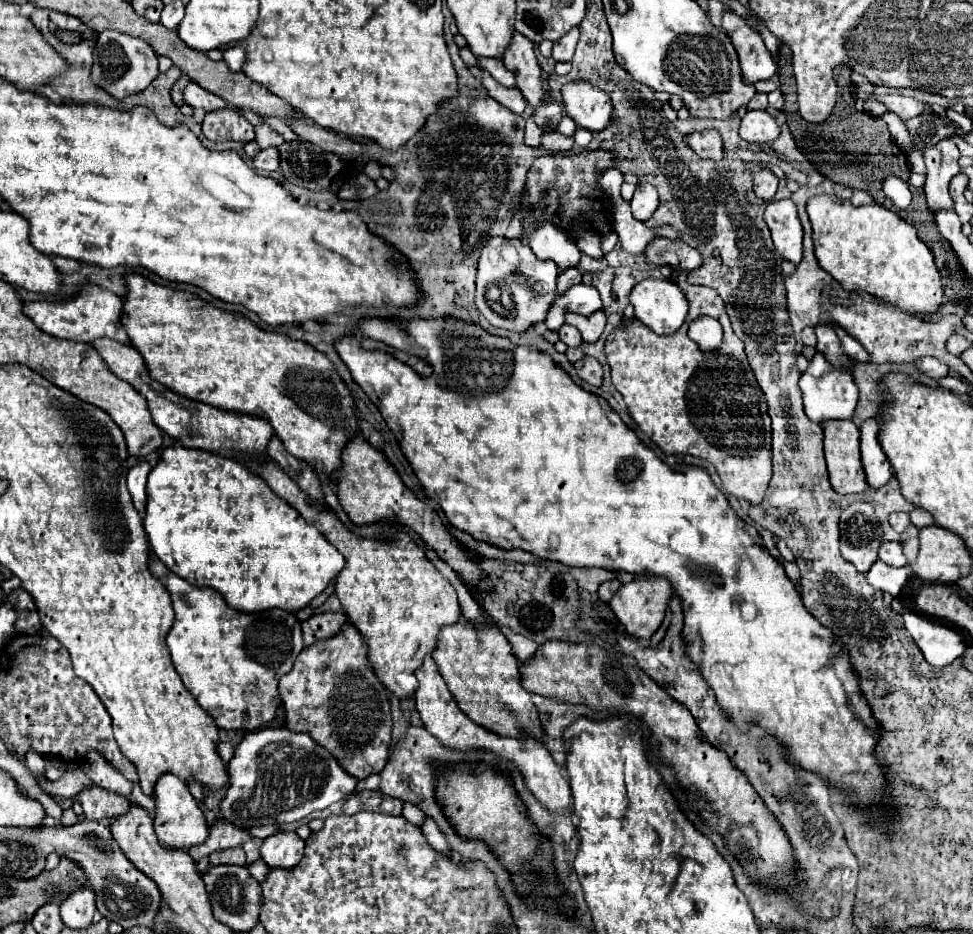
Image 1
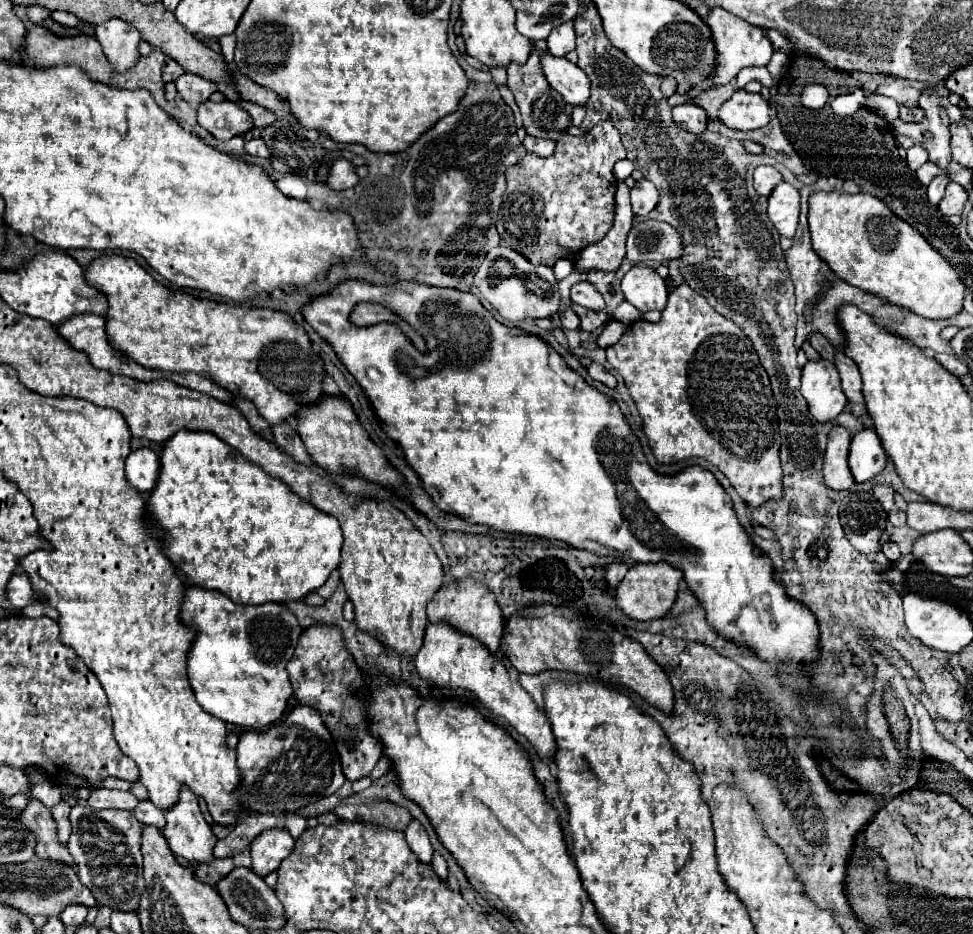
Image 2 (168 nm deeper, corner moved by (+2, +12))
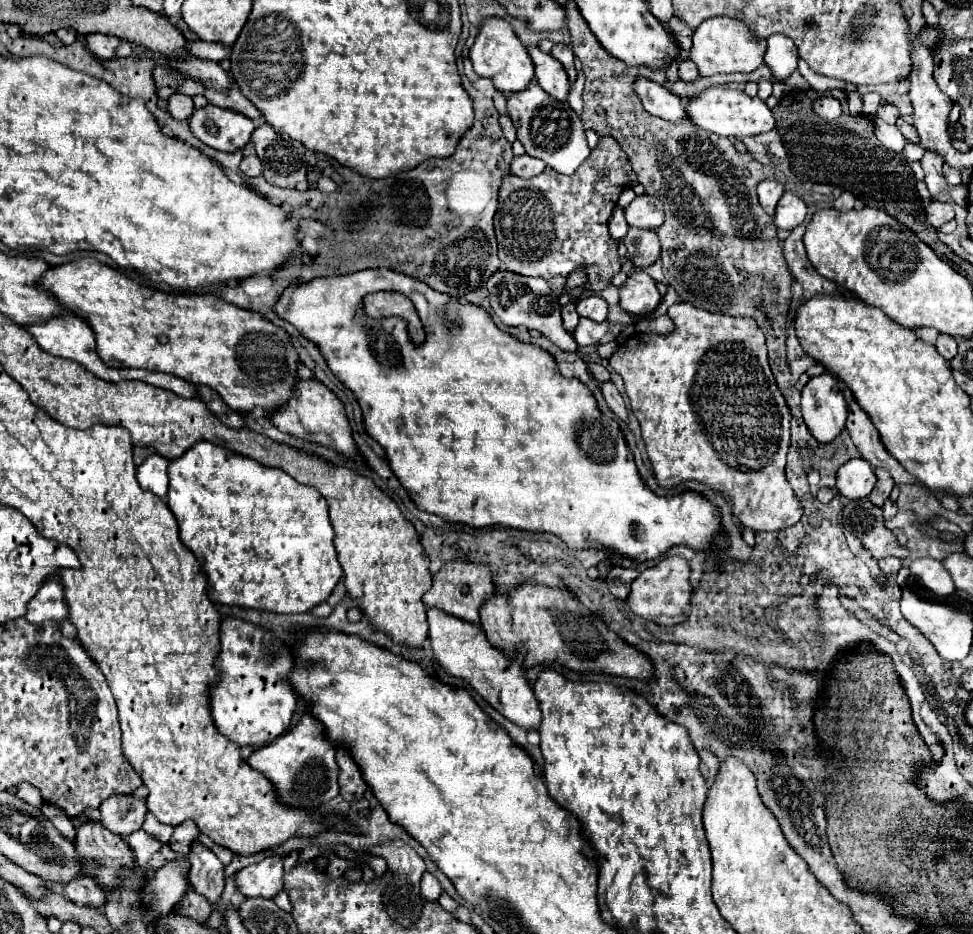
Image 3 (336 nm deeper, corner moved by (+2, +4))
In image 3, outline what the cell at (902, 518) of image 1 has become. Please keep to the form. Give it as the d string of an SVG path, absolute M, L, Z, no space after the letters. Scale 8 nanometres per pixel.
M874 469L874 475L876 475L876 485L874 485L874 491L870 493L870 501L878 507L884 505L884 501L890 497L890 491L894 487L894 481L890 477L890 473L886 469Z

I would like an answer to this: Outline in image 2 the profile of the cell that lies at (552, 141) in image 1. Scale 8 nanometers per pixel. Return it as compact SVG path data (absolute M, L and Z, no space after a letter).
M526 135L524 139L524 147L530 151L530 153L536 153L540 157L550 157L554 153L554 145L556 141L546 141L546 139L536 139L532 135Z

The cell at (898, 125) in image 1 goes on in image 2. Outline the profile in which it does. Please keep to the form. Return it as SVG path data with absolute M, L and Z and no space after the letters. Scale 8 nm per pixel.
M910 147L907 149L906 163L910 169L920 169L928 161L928 153L924 153L922 147Z

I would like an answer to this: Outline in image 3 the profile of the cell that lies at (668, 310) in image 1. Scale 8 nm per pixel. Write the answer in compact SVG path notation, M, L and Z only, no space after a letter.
M634 271L622 285L620 285L620 307L622 311L630 315L648 315L652 313L662 295L656 289L656 281L644 273L644 271Z

